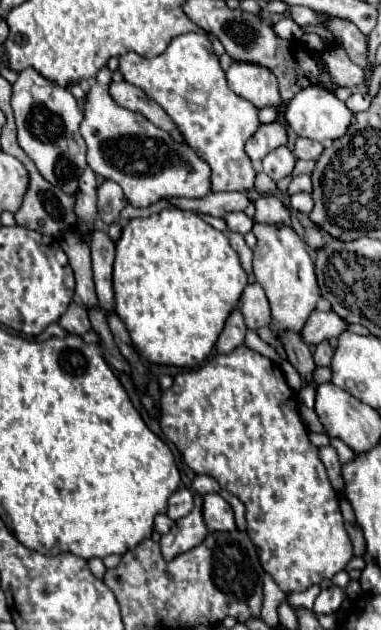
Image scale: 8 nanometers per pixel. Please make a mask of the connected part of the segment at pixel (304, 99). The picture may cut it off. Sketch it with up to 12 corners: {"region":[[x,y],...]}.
{"region":[[317,84],[285,106],[297,136],[317,142],[345,134],[353,112]]}

